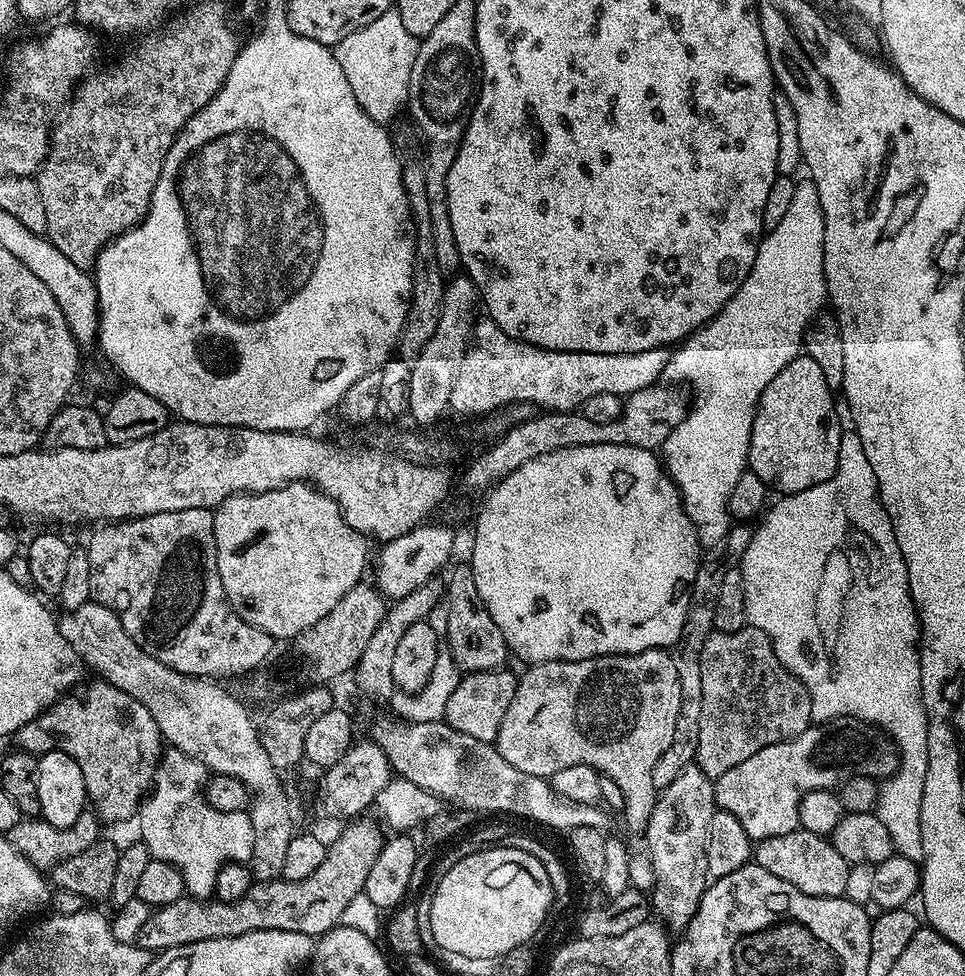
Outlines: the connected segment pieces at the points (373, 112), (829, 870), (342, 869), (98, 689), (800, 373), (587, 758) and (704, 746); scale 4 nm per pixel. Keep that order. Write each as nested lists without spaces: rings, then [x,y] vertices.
[[[389,10],[374,18],[366,25],[355,28],[346,38],[342,38],[335,45],[334,51],[338,66],[342,66],[342,74],[346,74],[346,82],[350,82],[350,90],[354,90],[354,98],[368,113],[368,117],[374,122],[388,126],[396,114],[405,107],[408,98],[408,83],[410,82],[410,70],[414,66],[417,37],[402,26],[400,13]]]
[[[803,830],[759,841],[754,848],[754,863],[762,866],[762,870],[770,870],[774,878],[782,878],[782,882],[790,882],[802,894],[811,896],[844,896],[850,867],[831,839]]]
[[[356,818],[340,832],[336,841],[328,844],[322,866],[301,880],[256,882],[242,898],[230,901],[205,900],[189,896],[178,902],[168,903],[155,909],[139,932],[137,947],[149,952],[159,952],[178,945],[195,945],[208,939],[220,939],[246,934],[248,931],[276,929],[296,931],[319,938],[337,927],[338,920],[332,916],[316,916],[320,912],[343,910],[354,897],[364,891],[364,883],[382,849],[382,839],[376,832],[368,832],[364,818]]]
[[[99,683],[88,684],[85,688],[77,687],[72,690],[77,690],[77,692],[69,691],[61,695],[56,703],[37,716],[33,723],[26,724],[16,731],[14,740],[20,743],[17,745],[25,752],[39,753],[41,751],[40,743],[44,740],[45,749],[59,749],[59,751],[70,754],[70,758],[74,758],[74,762],[78,762],[82,770],[88,799],[101,821],[128,820],[132,815],[133,819],[141,811],[142,801],[147,797],[154,783],[158,761],[162,756],[162,748],[160,752],[162,737],[152,717],[152,712],[146,710],[141,700],[137,700],[131,694],[123,692],[112,684]]]
[[[801,354],[796,357],[795,360],[791,360],[785,368],[777,374],[766,386],[763,393],[760,395],[760,404],[756,407],[756,417],[752,422],[752,433],[750,434],[748,442],[748,462],[747,467],[758,478],[762,478],[762,482],[768,485],[769,489],[780,491],[780,494],[791,494],[793,492],[801,492],[807,488],[812,488],[814,485],[820,483],[833,471],[836,456],[840,452],[840,437],[842,435],[842,429],[840,429],[840,420],[836,416],[832,416],[832,398],[834,398],[834,392],[826,384],[825,375],[822,369],[814,358],[807,354]]]
[[[651,648],[645,652],[633,652],[626,656],[591,656],[588,660],[546,660],[543,664],[532,664],[517,679],[514,698],[506,710],[506,716],[502,718],[502,726],[498,730],[494,741],[498,754],[510,762],[520,772],[531,776],[543,776],[551,778],[558,774],[558,770],[564,770],[566,766],[589,764],[597,772],[608,777],[617,784],[619,790],[625,796],[625,806],[622,817],[634,831],[643,833],[650,822],[650,814],[656,805],[658,789],[654,786],[654,765],[658,758],[672,744],[674,738],[674,722],[678,722],[678,706],[680,705],[680,687],[678,686],[678,670],[674,670],[674,658],[671,651],[662,648]]]
[[[736,626],[724,631],[728,632],[713,630],[706,638],[700,655],[702,718],[698,722],[698,742],[694,745],[694,764],[713,782],[722,778],[726,770],[738,766],[738,762],[746,762],[750,754],[758,754],[758,750],[783,740],[792,740],[813,723],[807,690],[797,676],[790,674],[786,666],[778,662],[778,654],[774,654],[768,635],[751,626]]]

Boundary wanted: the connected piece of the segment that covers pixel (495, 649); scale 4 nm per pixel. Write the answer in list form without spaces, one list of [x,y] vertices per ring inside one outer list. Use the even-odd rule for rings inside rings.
[[[464,562],[452,572],[452,581],[446,588],[446,630],[444,636],[448,640],[446,651],[461,673],[494,672],[505,667],[510,660],[510,649],[506,638],[502,638],[502,630],[490,618],[490,610],[482,602],[478,594],[478,586],[474,582],[474,570],[471,563]]]

